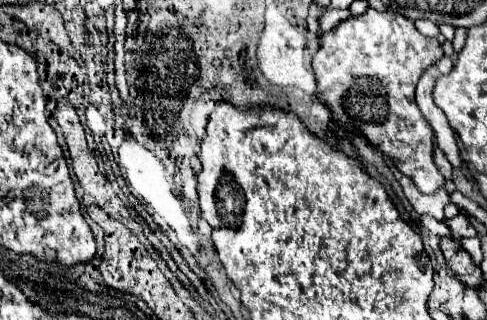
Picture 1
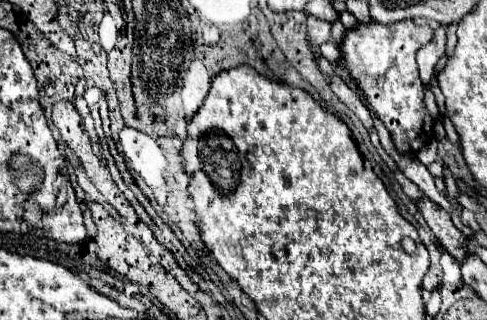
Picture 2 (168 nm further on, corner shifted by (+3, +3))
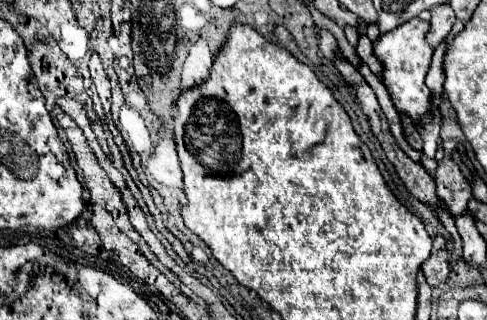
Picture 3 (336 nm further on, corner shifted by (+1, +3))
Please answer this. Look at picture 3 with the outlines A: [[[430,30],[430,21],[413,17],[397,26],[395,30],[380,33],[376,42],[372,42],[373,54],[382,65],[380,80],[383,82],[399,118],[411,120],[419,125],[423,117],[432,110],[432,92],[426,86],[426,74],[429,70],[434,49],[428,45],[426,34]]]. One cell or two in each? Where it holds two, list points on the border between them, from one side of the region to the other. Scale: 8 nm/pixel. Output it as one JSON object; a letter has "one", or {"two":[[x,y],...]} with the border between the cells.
{"A":"one"}

